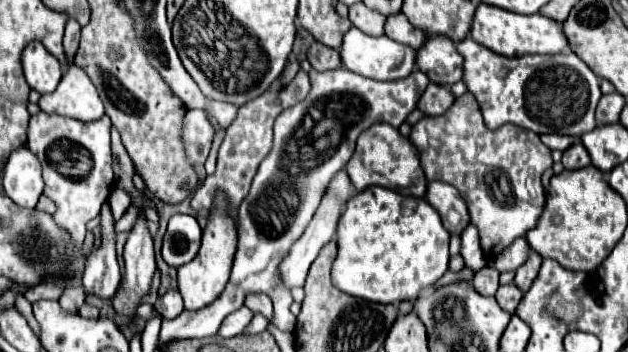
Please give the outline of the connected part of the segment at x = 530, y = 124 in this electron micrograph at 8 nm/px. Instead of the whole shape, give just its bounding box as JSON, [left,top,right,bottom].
[457,36,601,136]

